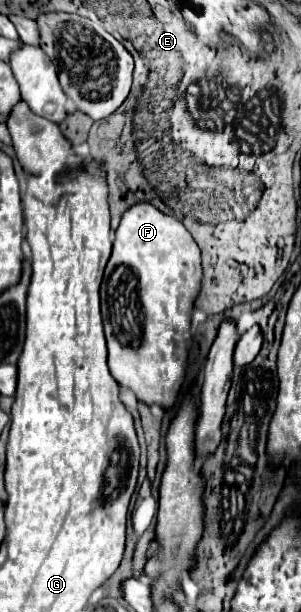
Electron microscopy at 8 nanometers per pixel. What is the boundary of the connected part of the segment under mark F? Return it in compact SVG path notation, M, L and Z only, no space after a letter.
M135 204L125 214L115 232L113 254L107 262L101 282L101 314L109 350L109 370L119 386L131 390L139 402L171 410L177 402L185 380L189 340L191 340L191 310L201 290L203 268L201 250L189 230L173 216L165 216L151 204Z

